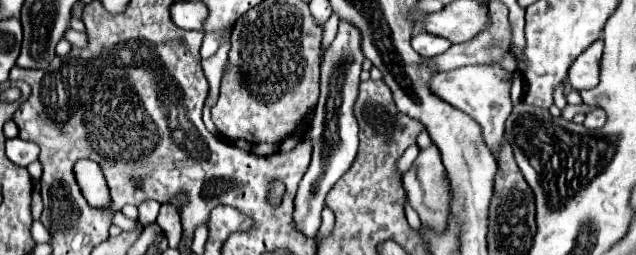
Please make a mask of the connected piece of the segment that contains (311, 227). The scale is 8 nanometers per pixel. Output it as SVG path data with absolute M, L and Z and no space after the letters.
M340 21L338 33L328 45L320 65L320 99L312 123L306 127L306 137L312 141L312 161L298 185L298 193L294 199L294 225L296 231L304 237L316 237L322 221L324 199L334 187L334 183L350 169L358 151L358 123L354 119L352 107L358 95L360 73L364 63L360 41L360 31L352 27L352 23Z

